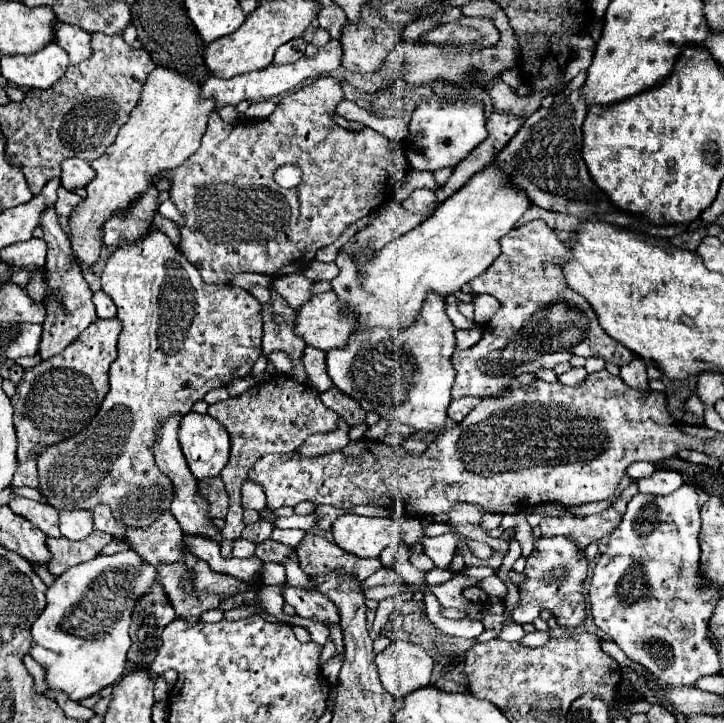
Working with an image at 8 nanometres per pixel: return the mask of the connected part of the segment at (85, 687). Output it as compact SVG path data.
M124 550L112 556L100 554L90 562L66 570L54 580L54 584L46 590L46 608L32 624L34 644L30 650L30 656L46 670L48 688L62 690L72 700L82 700L118 682L126 666L126 652L132 644L128 628L134 604L150 592L154 576L154 566L144 564L144 560L134 550Z

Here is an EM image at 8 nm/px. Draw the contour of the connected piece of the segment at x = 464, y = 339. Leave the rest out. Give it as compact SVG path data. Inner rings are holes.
M474 326L474 328L470 328L470 330L458 330L458 332L456 332L456 348L458 348L458 350L466 350L466 348L474 346L480 338L482 338L480 326Z

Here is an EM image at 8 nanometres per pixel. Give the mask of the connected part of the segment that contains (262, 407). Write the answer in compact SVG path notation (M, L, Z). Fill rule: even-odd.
M274 376L274 380L276 378L278 384L272 384L270 378L268 382L256 384L248 392L244 392L238 400L224 400L208 408L208 414L216 418L230 434L230 460L220 472L230 496L230 512L226 516L226 526L222 528L222 536L226 540L240 538L244 530L240 486L246 482L246 474L254 466L254 462L266 454L294 452L308 436L316 432L332 432L338 428L338 414L330 412L322 404L316 390L306 384L298 384L288 376Z

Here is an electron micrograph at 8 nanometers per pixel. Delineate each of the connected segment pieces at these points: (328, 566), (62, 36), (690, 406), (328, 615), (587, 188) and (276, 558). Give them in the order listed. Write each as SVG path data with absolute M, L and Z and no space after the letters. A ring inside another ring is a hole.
M306 533L296 549L301 569L312 578L338 572L348 574L354 580L364 580L382 568L378 558L362 560L358 556L350 556L335 543L311 533Z
M58 22L54 24L54 40L68 52L72 64L90 58L90 34L82 28Z
M692 394L686 402L684 402L684 412L690 412L690 414L694 414L696 418L698 418L698 426L704 426L704 408L702 408L702 402L698 400L698 396L696 394Z
M286 586L284 598L288 604L294 606L296 614L302 618L310 618L310 620L322 622L322 624L338 624L340 622L338 608L330 600L326 600L326 596L320 592Z
M580 90L572 92L570 96L558 94L550 108L538 108L532 116L526 118L526 122L502 148L502 152L498 152L492 164L502 168L510 182L526 192L526 196L530 196L528 200L540 208L570 214L578 220L594 220L596 216L602 222L622 228L632 228L640 222L646 224L646 220L616 210L606 194L600 192L600 188L592 182L582 160L582 124L586 112L588 106L580 98Z
M264 540L264 542L256 544L256 556L262 562L278 562L278 564L284 564L284 560L290 556L290 552L294 552L294 548L284 546L280 542L274 542L274 540Z

